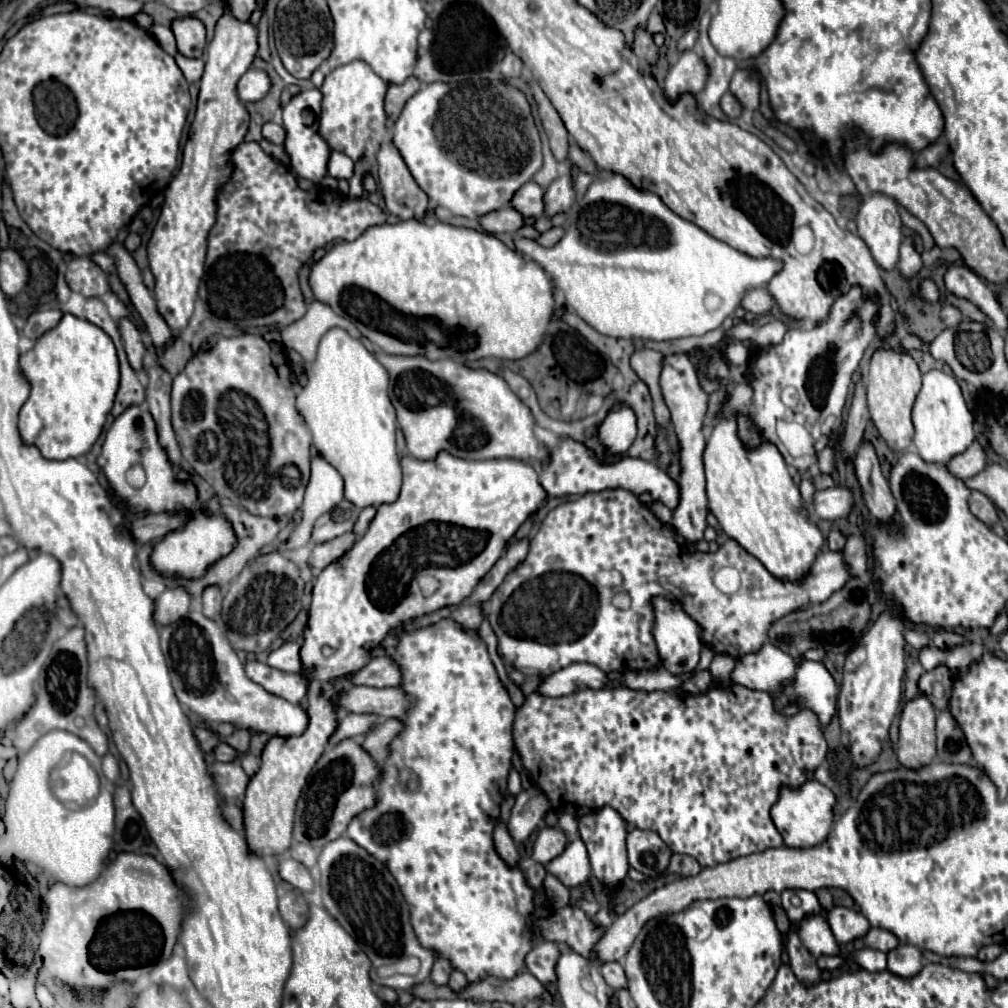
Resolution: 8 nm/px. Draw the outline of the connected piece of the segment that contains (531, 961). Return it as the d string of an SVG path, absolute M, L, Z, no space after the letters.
M540 941L536 947L530 949L530 953L524 957L524 967L540 981L550 983L554 981L554 963L558 959L558 943L552 941Z

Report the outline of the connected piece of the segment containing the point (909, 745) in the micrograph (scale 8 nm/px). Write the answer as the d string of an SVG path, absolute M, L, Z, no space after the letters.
M918 693L918 697L906 703L900 717L900 741L898 763L906 769L922 769L934 761L936 755L936 709Z

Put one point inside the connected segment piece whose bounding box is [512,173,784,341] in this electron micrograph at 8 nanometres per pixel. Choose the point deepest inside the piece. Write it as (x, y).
(633, 269)

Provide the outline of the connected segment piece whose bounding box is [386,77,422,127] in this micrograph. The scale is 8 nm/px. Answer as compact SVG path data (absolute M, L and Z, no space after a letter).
M408 77L400 85L390 85L386 93L386 115L388 115L388 127L392 127L404 107L404 103L420 89L420 81L416 77Z

